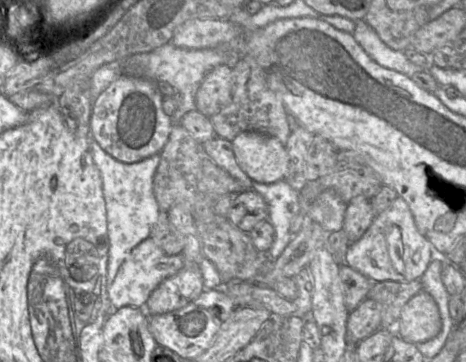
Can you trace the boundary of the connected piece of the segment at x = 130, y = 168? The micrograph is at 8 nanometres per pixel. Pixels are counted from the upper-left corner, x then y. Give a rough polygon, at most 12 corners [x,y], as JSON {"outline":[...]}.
{"outline":[[91,138],[103,185],[107,287],[159,216],[160,153],[122,163]]}

